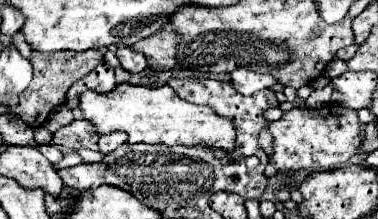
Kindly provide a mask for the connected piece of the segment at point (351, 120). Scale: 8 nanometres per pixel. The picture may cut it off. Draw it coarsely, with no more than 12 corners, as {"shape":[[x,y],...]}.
{"shape":[[292,108],[270,122],[278,172],[332,170],[362,144],[356,112]]}

